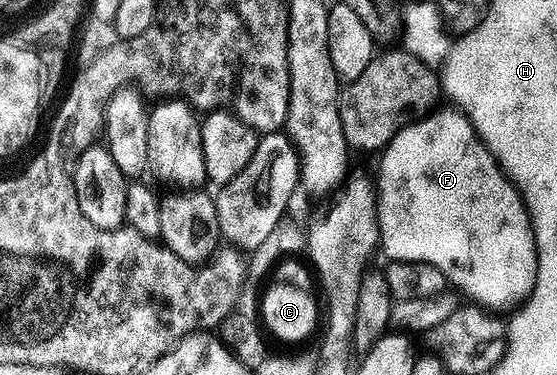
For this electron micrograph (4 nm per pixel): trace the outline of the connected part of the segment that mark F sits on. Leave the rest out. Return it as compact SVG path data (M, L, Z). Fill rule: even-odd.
M457 109L450 111L435 110L424 119L417 119L414 123L409 123L404 129L392 137L392 141L381 152L382 160L378 163L378 179L376 178L376 198L378 200L378 234L380 236L380 247L386 250L386 259L393 261L420 261L421 263L431 263L444 273L447 284L455 292L467 295L467 300L473 301L479 308L494 309L490 307L510 307L513 303L521 304L529 300L534 294L536 285L536 273L538 272L538 254L534 244L534 230L530 228L530 214L526 211L524 201L520 193L514 188L509 177L499 167L498 162L491 155L490 150L482 144L482 138L474 132L474 126L468 121L468 117Z

